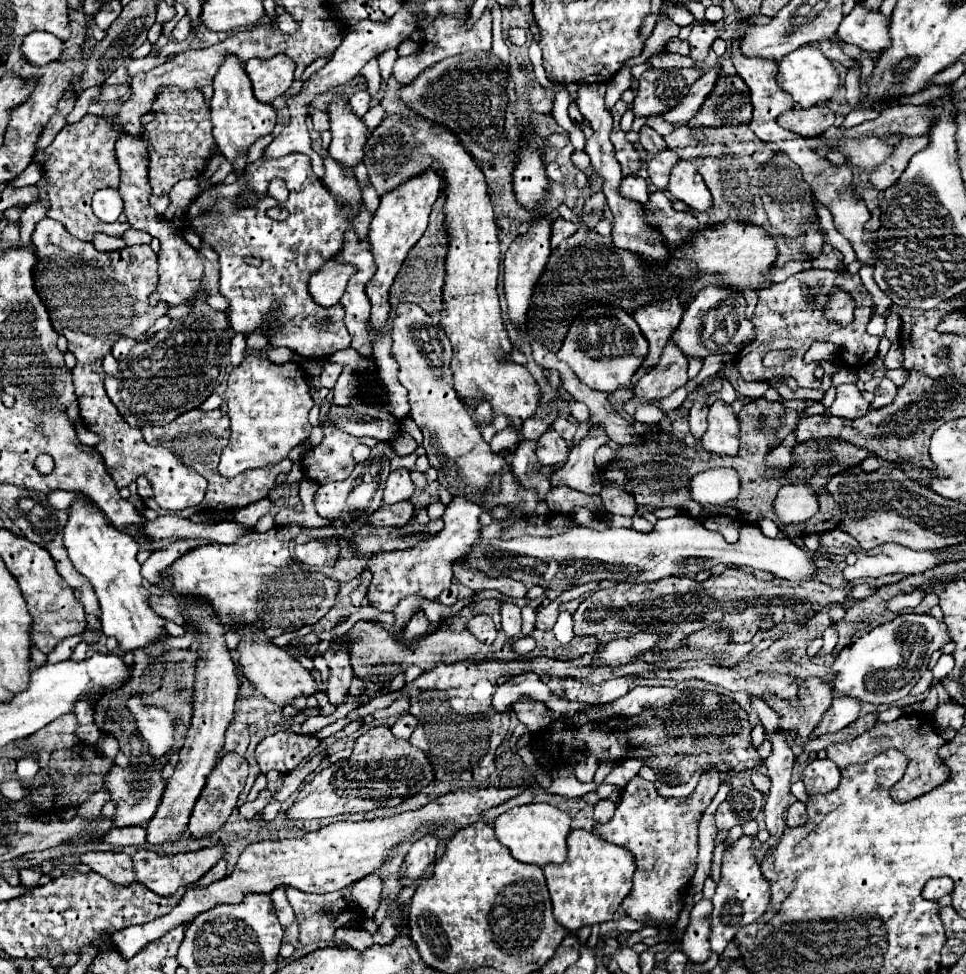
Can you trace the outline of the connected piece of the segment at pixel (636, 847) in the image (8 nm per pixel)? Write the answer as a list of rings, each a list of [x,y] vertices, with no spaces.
[[[707,771],[701,775],[697,789],[689,798],[661,797],[657,789],[641,779],[639,775],[623,789],[619,807],[609,823],[597,825],[593,831],[625,849],[635,857],[637,869],[633,875],[633,889],[623,899],[623,911],[645,925],[657,927],[659,923],[673,925],[683,909],[681,901],[685,885],[691,883],[697,869],[697,835],[699,822],[707,805],[713,801],[721,785],[717,771]]]

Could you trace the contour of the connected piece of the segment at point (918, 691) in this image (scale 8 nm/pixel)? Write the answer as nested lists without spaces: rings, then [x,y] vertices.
[[[927,669],[927,671],[925,671],[925,675],[919,679],[919,683],[911,689],[911,693],[909,693],[909,695],[913,695],[913,697],[923,695],[923,693],[931,687],[931,683],[933,683],[933,673],[931,673],[931,669]]]

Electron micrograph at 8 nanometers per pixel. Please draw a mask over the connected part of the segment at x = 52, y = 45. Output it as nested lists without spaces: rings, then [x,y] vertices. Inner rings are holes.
[[[29,33],[23,39],[23,57],[33,65],[47,65],[63,55],[63,41],[51,33]]]

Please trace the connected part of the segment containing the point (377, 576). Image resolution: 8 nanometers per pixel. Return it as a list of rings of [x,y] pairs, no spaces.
[[[455,497],[451,505],[445,509],[445,529],[421,541],[413,549],[405,551],[389,551],[377,553],[369,559],[367,567],[373,573],[373,581],[367,593],[367,605],[375,607],[377,611],[393,611],[401,599],[409,595],[419,595],[429,601],[437,601],[439,595],[449,589],[453,581],[453,561],[469,551],[469,547],[479,539],[479,515],[483,513],[483,503],[467,501],[465,497]]]

